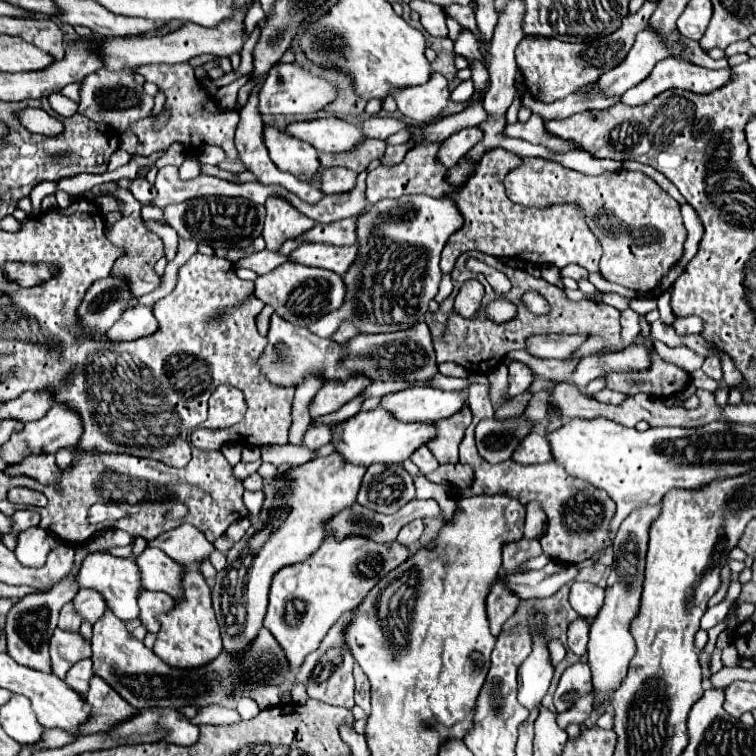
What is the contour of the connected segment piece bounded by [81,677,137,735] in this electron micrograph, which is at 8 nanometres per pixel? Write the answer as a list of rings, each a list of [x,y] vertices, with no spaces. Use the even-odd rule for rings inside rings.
[[[93,677],[89,683],[89,691],[85,695],[85,699],[91,703],[93,707],[93,715],[91,721],[87,721],[81,729],[83,735],[89,733],[99,733],[99,731],[111,731],[111,727],[115,727],[115,723],[121,723],[123,717],[135,717],[137,709],[127,705],[127,701],[123,701],[119,697],[119,693],[115,693],[115,689],[111,689],[103,679]]]

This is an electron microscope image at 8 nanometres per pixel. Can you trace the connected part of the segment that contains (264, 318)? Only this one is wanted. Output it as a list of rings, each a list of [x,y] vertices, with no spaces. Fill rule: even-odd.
[[[265,305],[263,311],[257,317],[257,329],[259,329],[261,335],[267,335],[267,331],[269,331],[269,317],[271,317],[271,313],[273,313],[273,307]]]

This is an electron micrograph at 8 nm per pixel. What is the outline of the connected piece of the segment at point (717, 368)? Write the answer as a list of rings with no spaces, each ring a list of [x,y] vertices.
[[[715,355],[707,357],[701,369],[706,375],[715,379],[718,382],[720,382],[723,379],[720,359]]]

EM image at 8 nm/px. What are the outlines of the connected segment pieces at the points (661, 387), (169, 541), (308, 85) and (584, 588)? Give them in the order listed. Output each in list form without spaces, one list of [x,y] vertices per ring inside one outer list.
[[[655,349],[651,351],[651,369],[643,373],[611,373],[607,375],[607,387],[627,393],[627,395],[637,395],[637,393],[651,393],[653,397],[675,397],[679,391],[685,389],[689,377],[687,373],[671,363],[665,363],[659,359]]]
[[[183,523],[177,529],[161,533],[157,539],[149,541],[147,547],[159,547],[173,561],[179,561],[181,565],[187,565],[187,567],[201,563],[215,549],[203,537],[203,533],[199,533],[199,529],[195,529],[189,523]]]
[[[279,63],[271,69],[259,93],[259,111],[263,115],[307,115],[323,111],[335,99],[337,99],[337,87],[331,81],[311,75],[299,63]]]
[[[575,583],[571,587],[571,595],[569,595],[571,607],[587,621],[591,623],[595,619],[595,615],[599,613],[599,609],[603,607],[605,601],[605,589],[601,589],[599,585],[593,583]]]

